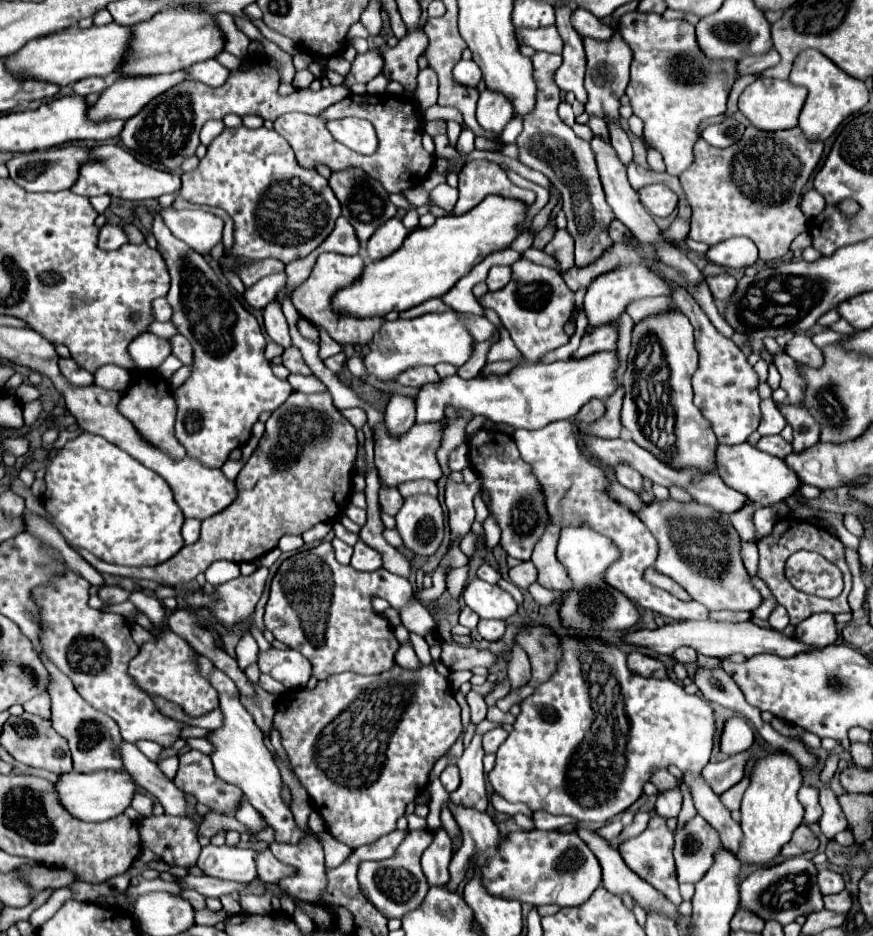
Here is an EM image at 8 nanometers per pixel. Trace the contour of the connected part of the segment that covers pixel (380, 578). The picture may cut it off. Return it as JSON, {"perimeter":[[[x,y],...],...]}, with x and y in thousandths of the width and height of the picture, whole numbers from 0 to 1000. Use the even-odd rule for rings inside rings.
{"perimeter":[[[378,579],[341,590],[321,603],[309,624],[302,669],[316,684],[346,697],[357,707],[357,716],[364,726],[389,718],[408,718],[417,722],[438,720],[454,709],[451,699],[458,688],[454,686],[447,667],[424,652],[426,637],[444,641],[447,647],[458,654],[458,660],[467,667],[470,675],[493,677],[499,671],[495,654],[474,637],[465,618],[458,618],[440,607],[412,611],[403,605],[394,605],[383,596],[383,585]],[[371,647],[376,647],[373,673]]]}

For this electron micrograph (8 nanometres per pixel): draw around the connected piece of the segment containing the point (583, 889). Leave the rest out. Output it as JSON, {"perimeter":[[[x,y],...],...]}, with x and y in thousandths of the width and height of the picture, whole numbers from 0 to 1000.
{"perimeter":[[[616,885],[586,889],[575,897],[568,912],[548,919],[548,923],[557,927],[552,929],[552,938],[564,957],[591,959],[607,968],[662,968],[690,944],[687,921],[660,889]]]}

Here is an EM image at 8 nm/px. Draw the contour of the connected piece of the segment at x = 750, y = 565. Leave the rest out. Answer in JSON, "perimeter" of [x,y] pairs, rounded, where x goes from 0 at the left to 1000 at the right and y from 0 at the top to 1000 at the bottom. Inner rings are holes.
{"perimeter":[[[850,579],[850,596],[852,596],[852,605],[859,613],[866,613],[866,605],[868,605],[868,585],[864,579]]]}

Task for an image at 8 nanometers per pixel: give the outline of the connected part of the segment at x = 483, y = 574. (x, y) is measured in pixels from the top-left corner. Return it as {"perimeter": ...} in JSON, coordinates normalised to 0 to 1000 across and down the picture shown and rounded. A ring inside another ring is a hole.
{"perimeter":[[[552,603],[552,605],[548,607],[548,618],[550,618],[550,620],[557,620],[559,624],[570,624],[573,613],[570,613],[570,611],[568,611],[564,605]]]}

